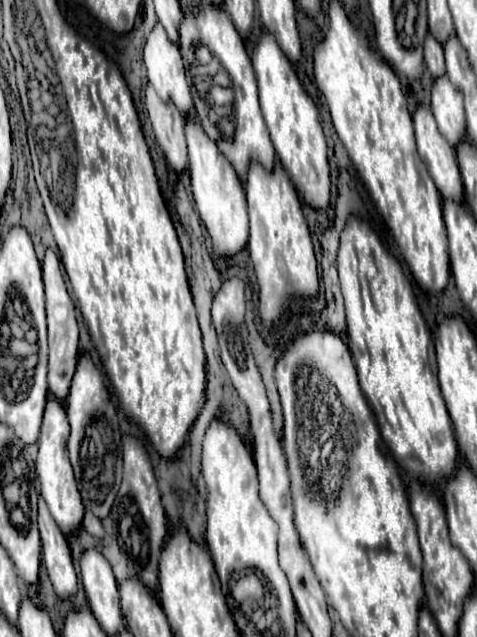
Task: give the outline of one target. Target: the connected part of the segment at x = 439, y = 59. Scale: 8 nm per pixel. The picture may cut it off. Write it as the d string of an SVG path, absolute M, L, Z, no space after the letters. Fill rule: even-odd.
M427 35L425 39L425 65L433 79L445 75L445 59L443 59L443 45L435 41L435 37Z

